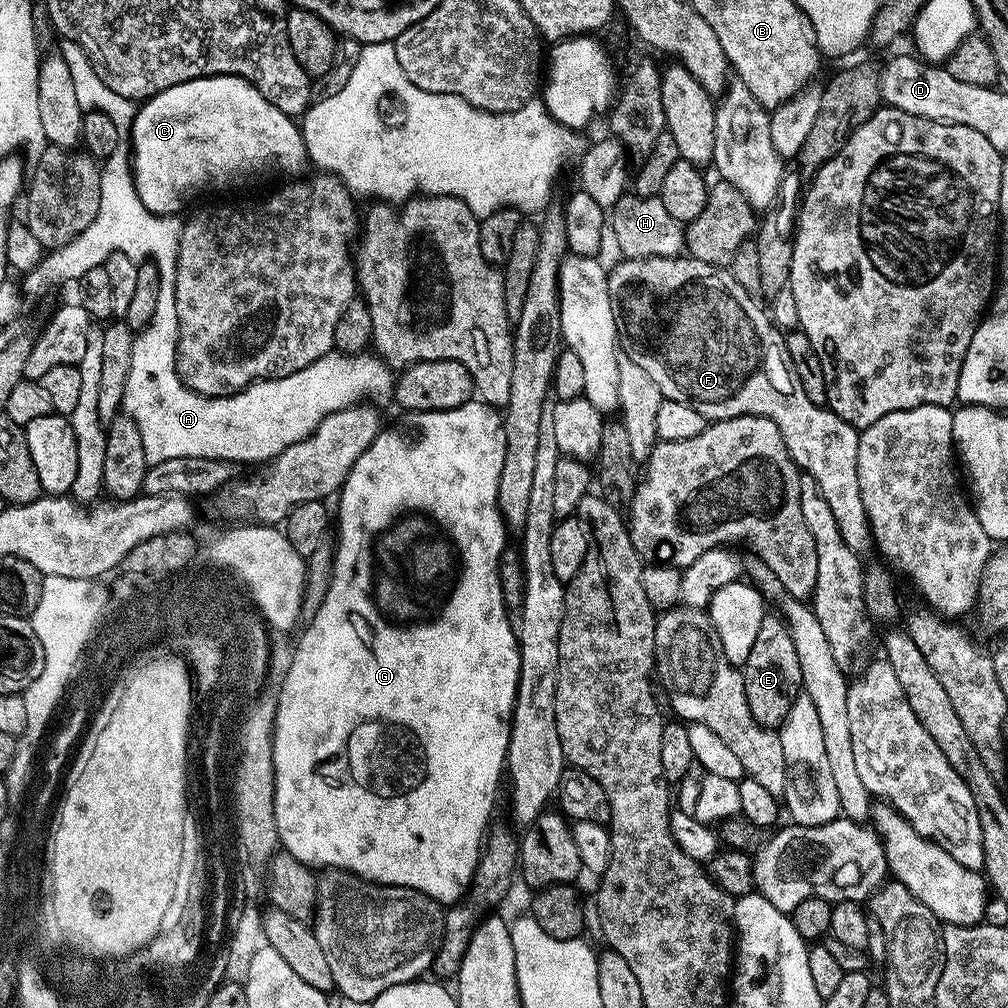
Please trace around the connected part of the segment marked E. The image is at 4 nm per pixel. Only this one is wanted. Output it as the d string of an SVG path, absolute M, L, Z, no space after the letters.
M765 611L762 626L754 638L754 646L750 649L750 658L746 658L742 671L750 712L762 727L779 729L804 686L798 650L794 648L788 624L779 611Z

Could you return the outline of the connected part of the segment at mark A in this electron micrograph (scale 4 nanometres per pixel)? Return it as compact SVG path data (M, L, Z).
M160 348L134 349L136 360L131 359L130 368L136 368L136 364L144 364L144 368L140 368L140 372L130 372L132 380L126 380L122 408L127 415L134 418L142 434L142 450L149 465L166 462L170 458L210 458L227 460L233 466L256 463L259 465L282 454L282 450L294 446L294 442L305 440L330 414L361 403L371 388L374 395L380 396L387 388L389 391L394 384L394 376L388 365L375 355L372 357L368 356L369 354L345 354L333 350L310 366L298 370L295 376L279 376L277 380L257 380L241 392L233 392L231 396L203 396L184 384L184 379L176 370L175 350L164 348L164 356L156 356Z

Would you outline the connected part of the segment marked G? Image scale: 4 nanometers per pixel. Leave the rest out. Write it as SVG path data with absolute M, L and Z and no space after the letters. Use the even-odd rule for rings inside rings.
M467 403L467 404L464 404L464 416L444 416L444 415L442 415L442 413L441 413L441 412L404 412L404 413L403 413L403 415L401 415L401 417L402 417L402 418L401 418L401 420L400 420L400 421L398 421L398 422L397 422L397 424L396 424L396 425L394 425L394 426L393 426L393 428L392 428L392 429L390 429L390 430L389 430L389 432L388 432L388 429L387 429L387 430L381 430L381 431L380 431L380 433L378 433L378 434L377 434L377 436L376 436L376 437L375 437L375 438L374 438L374 442L373 442L373 443L372 443L372 444L371 444L371 446L370 446L370 447L368 447L368 448L367 448L367 450L366 450L366 451L364 451L364 453L363 453L363 454L361 454L361 455L360 455L360 457L359 457L359 458L358 458L358 462L357 462L357 463L356 463L356 464L355 464L355 466L354 466L354 467L352 467L352 470L351 470L351 472L350 472L350 474L349 474L349 475L348 475L348 477L346 477L346 479L345 479L345 480L344 480L344 485L342 485L342 486L341 486L341 487L340 487L340 491L339 491L339 493L338 493L338 499L340 499L340 505L338 505L338 506L337 506L337 508L334 508L334 524L335 524L335 527L336 527L336 524L337 524L337 526L338 526L338 527L340 527L340 529L338 529L338 530L337 530L337 532L336 532L336 536L337 536L337 540L334 540L334 551L335 551L335 553L336 553L336 557L335 557L335 558L334 558L334 562L333 562L333 563L332 563L332 578L331 578L331 580L329 580L329 581L328 581L328 589L327 589L327 590L326 590L326 594L325 594L325 595L324 595L324 601L323 601L323 602L322 602L322 606L321 606L321 607L320 607L320 609L319 609L319 610L317 610L317 612L316 612L316 613L314 613L314 615L312 615L312 616L311 616L311 618L310 618L310 623L309 623L309 624L312 624L312 625L310 625L310 626L309 626L309 628L308 628L308 629L306 629L306 630L305 630L305 632L304 632L304 633L302 633L302 634L301 634L301 636L300 636L300 645L298 645L298 646L297 646L297 648L296 648L296 654L295 654L295 655L294 655L294 656L293 656L293 658L292 658L292 660L291 660L291 658L290 658L290 665L289 665L289 666L288 666L288 667L287 667L287 670L286 670L286 673L287 673L287 672L288 672L288 674L287 674L287 676L286 676L286 678L285 678L285 680L284 680L284 686L283 686L283 688L282 688L282 692L281 692L281 694L280 694L280 696L279 696L279 695L278 695L278 699L277 699L277 700L276 700L276 725L275 725L275 726L274 726L274 730L273 730L273 731L272 731L272 742L273 742L273 762L274 762L274 774L275 774L275 775L276 775L276 790L275 790L275 792L274 792L274 815L275 815L275 817L276 817L276 818L277 818L277 834L278 834L278 836L279 836L279 843L280 843L280 844L281 844L281 845L282 845L282 846L283 846L283 849L284 849L284 850L285 850L285 851L286 851L286 852L287 852L287 853L288 853L288 854L289 854L289 855L291 855L291 856L293 856L293 858L294 858L294 859L297 859L297 860L298 860L298 862L300 862L300 863L302 863L302 864L305 864L305 865L307 865L307 866L311 866L311 867L312 867L312 868L313 868L313 869L316 869L316 870L343 870L343 871L345 871L345 872L355 872L355 873L356 873L356 875L358 875L358 876L361 876L361 878L362 878L362 879L364 879L364 880L370 880L370 881L372 881L372 883L374 883L374 884L393 884L393 885L394 885L394 886L402 886L402 887L403 887L403 888L413 888L413 889L414 889L414 890L418 890L418 891L419 891L419 892L421 892L421 893L422 893L422 894L426 894L426 895L427 895L427 896L429 896L429 897L430 897L430 898L434 898L434 899L435 899L435 900L437 900L437 901L438 901L438 903L440 903L440 904L441 904L441 905L442 905L442 906L452 906L452 905L448 905L448 904L452 904L452 903L454 903L454 902L455 902L455 900L456 900L456 899L458 899L458 898L459 898L459 896L460 896L460 895L462 895L462 894L463 894L463 892L464 892L464 895L465 895L465 893L467 893L467 892L468 892L468 891L469 891L469 889L471 889L471 887L472 887L472 879L473 879L473 878L474 878L474 874L475 874L475 873L476 873L476 867L477 867L477 866L478 866L478 862L479 862L479 861L480 861L480 853L481 853L481 851L482 851L482 845L483 845L483 844L484 844L484 843L485 843L485 840L486 840L486 833L487 833L487 832L488 832L488 831L489 831L489 828L490 828L490 823L489 823L489 824L488 824L488 819L490 819L490 818L491 818L491 816L492 816L492 807L494 807L494 806L495 806L495 804L496 804L496 791L498 791L498 790L499 790L499 788L500 788L500 776L501 776L501 780L502 780L502 777L503 777L503 776L504 776L504 775L505 775L505 772L506 772L506 761L507 761L507 759L508 759L508 744L509 744L509 743L510 743L510 741L511 741L511 730L512 730L512 713L513 713L513 712L514 712L514 710L515 710L515 704L516 704L516 694L517 694L517 692L518 692L518 690L519 690L519 680L520 680L520 641L519 641L519 639L518 639L518 632L517 632L517 629L516 629L516 628L515 628L515 627L514 627L514 622L513 622L513 626L512 626L512 620L511 620L511 618L510 618L510 617L512 617L512 616L511 616L511 615L510 615L510 609L509 609L509 608L508 608L508 607L507 607L507 605L506 605L506 604L505 604L505 602L504 602L504 594L503 594L503 590L502 590L502 586L501 586L501 585L500 585L500 578L499 578L499 564L500 564L500 559L501 559L501 558L502 558L502 554L503 554L503 552L504 552L504 550L505 550L505 547L506 547L506 541L504 541L504 532L505 532L505 533L506 533L506 525L505 525L505 522L504 522L504 515L503 515L503 513L501 513L501 512L500 512L500 506L499 506L499 500L498 500L498 484L499 484L499 482L500 482L500 479L499 479L499 478L497 478L497 476L496 476L496 438L502 438L502 442L506 442L506 434L505 434L505 433L504 433L504 422L503 422L503 419L502 419L502 416L501 416L501 413L500 413L500 412L499 412L499 411L496 411L496 413L495 413L495 414L494 414L494 415L492 415L492 416L488 416L488 414L486 414L486 416L480 416L480 404L479 404L479 405L478 405L478 406L477 406L477 408L472 408L472 407L470 407L470 405L469 405L469 404L468 404L468 403Z

